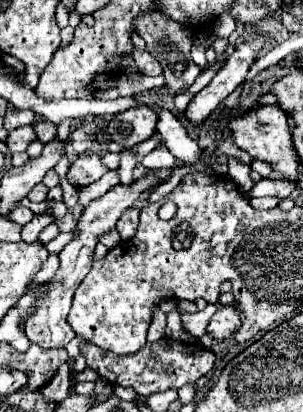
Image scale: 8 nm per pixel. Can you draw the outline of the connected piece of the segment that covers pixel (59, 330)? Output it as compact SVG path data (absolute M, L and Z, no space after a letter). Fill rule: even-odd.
M167 168L167 170L159 170L157 176L153 174L147 174L139 180L135 180L131 186L123 186L123 184L117 184L115 188L111 188L103 198L99 200L93 200L81 214L79 222L77 222L77 236L73 242L69 242L61 252L59 252L59 260L61 260L61 266L59 266L59 272L55 274L55 278L51 280L51 292L47 296L47 300L35 310L33 316L29 316L27 324L25 324L25 334L31 342L35 344L41 344L43 348L61 348L61 346L67 346L75 332L73 328L69 326L67 322L67 314L71 310L71 300L73 300L73 294L77 290L77 286L81 284L81 280L87 276L89 268L93 266L93 252L95 252L95 246L97 246L97 236L111 230L115 226L115 222L119 220L119 216L133 206L133 202L137 200L137 196L151 188L151 186L157 186L161 182L165 182L169 178L173 168Z

